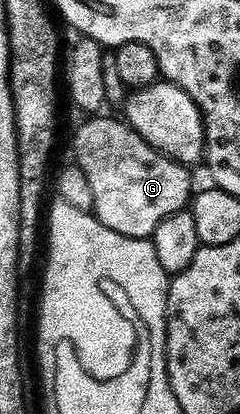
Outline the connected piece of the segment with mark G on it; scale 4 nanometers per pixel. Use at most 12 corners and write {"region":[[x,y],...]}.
{"region":[[85,118],[92,213],[152,237],[190,203],[190,169],[124,119]]}

